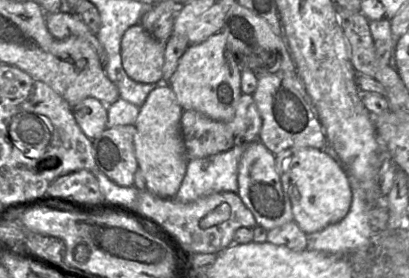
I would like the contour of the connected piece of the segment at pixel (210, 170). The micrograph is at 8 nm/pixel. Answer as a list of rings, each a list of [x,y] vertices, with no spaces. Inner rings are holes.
[[[246,145],[188,161],[185,177],[174,197],[190,203],[219,192],[238,193],[238,164]]]

